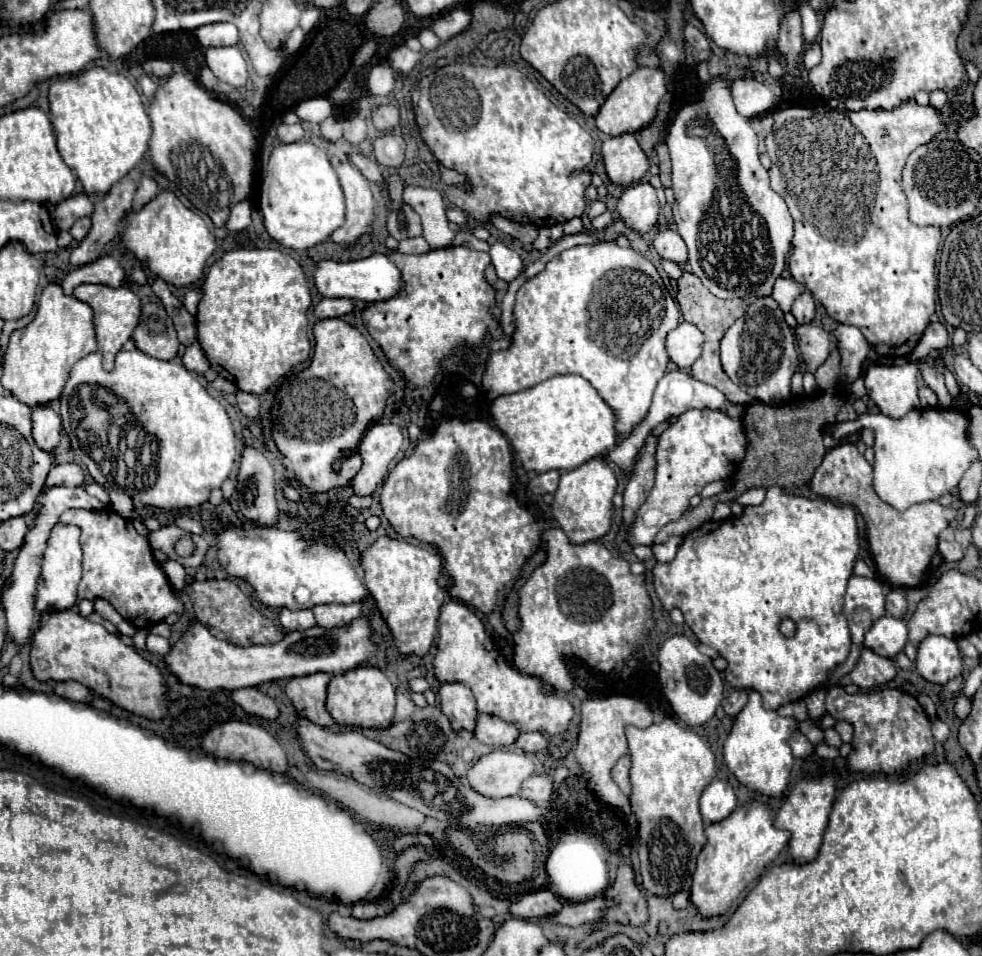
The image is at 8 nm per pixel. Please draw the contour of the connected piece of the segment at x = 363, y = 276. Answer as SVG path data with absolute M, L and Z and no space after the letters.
M371 255L357 261L333 261L325 259L315 263L313 267L313 281L317 287L317 293L323 297L347 297L347 299L359 299L359 301L383 301L393 297L403 281L401 271L389 261L387 255Z

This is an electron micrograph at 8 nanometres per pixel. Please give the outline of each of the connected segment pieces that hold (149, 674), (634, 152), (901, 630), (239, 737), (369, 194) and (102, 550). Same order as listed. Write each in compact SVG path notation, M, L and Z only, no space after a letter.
M47 609L31 639L31 669L39 681L77 681L113 701L117 707L147 719L161 719L167 709L163 677L155 665L145 661L133 647L125 645L105 627L91 623L79 611Z
M633 133L609 137L603 141L603 163L613 185L631 185L649 171L649 159L641 151Z
M885 615L865 633L865 647L881 657L893 659L907 643L907 625L901 619Z
M231 720L229 723L223 723L223 725L215 727L213 731L209 731L205 735L205 741L201 743L201 747L213 757L223 757L229 761L247 761L259 769L289 775L289 763L287 763L287 755L285 755L283 747L263 727L255 727L249 723Z
M337 163L335 171L347 201L347 221L341 229L337 229L331 235L331 239L337 245L349 247L359 237L371 233L373 221L375 221L375 197L369 181L353 165Z
M67 509L59 521L81 529L83 577L77 593L79 599L107 599L117 613L125 621L133 621L137 629L151 629L169 613L183 611L183 601L173 595L167 575L153 557L151 545L135 531L131 521L117 515L113 509Z

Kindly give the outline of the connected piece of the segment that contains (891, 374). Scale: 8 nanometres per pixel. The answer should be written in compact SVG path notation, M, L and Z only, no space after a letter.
M915 363L901 367L873 365L865 373L865 387L881 413L891 419L901 419L919 407Z

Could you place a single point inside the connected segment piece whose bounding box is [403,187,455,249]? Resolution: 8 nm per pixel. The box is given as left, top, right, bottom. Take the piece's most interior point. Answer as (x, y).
(429, 203)

